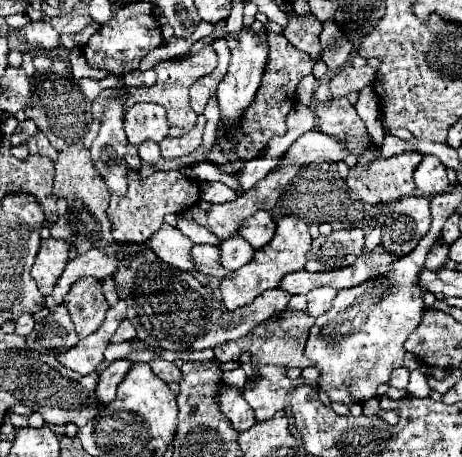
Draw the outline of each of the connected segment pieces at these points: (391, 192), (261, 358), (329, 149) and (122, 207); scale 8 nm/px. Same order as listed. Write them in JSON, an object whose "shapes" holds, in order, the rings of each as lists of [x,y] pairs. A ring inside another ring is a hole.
{"shapes":[[[[402,152],[402,154],[396,154],[396,156],[390,156],[386,160],[374,160],[370,162],[366,168],[362,166],[354,166],[350,168],[348,172],[348,178],[346,178],[346,184],[348,188],[366,204],[384,204],[384,202],[394,202],[398,198],[404,198],[404,196],[410,196],[416,188],[414,184],[414,170],[418,168],[418,164],[422,162],[422,154],[420,152]]],[[[284,310],[284,312],[274,314],[270,320],[266,320],[260,330],[254,330],[252,334],[240,338],[240,340],[224,342],[224,344],[216,346],[214,352],[216,352],[218,362],[234,362],[240,358],[242,352],[252,352],[252,364],[254,366],[262,366],[262,364],[276,364],[276,366],[286,366],[286,368],[314,366],[312,360],[308,360],[304,356],[306,338],[308,338],[308,332],[312,326],[314,326],[314,318],[308,312]]],[[[310,130],[290,146],[286,158],[310,164],[310,162],[340,162],[348,154],[350,150],[338,138]]],[[[170,170],[170,172],[156,172],[148,178],[140,178],[138,174],[128,176],[128,192],[120,196],[110,198],[108,206],[108,218],[112,222],[112,236],[126,244],[142,244],[158,226],[162,226],[166,214],[182,214],[184,210],[196,206],[200,200],[200,184],[196,180],[184,176],[180,170]]]]}

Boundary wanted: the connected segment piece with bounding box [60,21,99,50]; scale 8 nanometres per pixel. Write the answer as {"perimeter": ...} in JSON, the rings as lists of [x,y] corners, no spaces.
{"perimeter":[[[91,21],[82,32],[78,32],[78,34],[70,34],[70,36],[60,36],[60,42],[62,42],[62,46],[64,48],[68,48],[68,50],[74,50],[74,48],[82,48],[86,42],[88,42],[88,38],[92,36],[97,30],[99,26]]]}

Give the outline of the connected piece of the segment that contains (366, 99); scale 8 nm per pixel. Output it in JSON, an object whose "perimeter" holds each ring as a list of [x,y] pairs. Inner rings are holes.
{"perimeter":[[[366,86],[366,88],[360,90],[360,98],[358,98],[356,110],[358,110],[358,116],[366,122],[368,134],[380,144],[380,142],[384,140],[386,132],[384,132],[384,128],[382,128],[382,120],[380,120],[380,104],[378,104],[374,86]]]}

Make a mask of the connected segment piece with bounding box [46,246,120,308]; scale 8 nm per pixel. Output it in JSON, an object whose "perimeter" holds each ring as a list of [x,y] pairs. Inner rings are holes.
{"perimeter":[[[108,246],[108,252],[112,252],[112,254],[106,254],[104,250],[90,250],[86,254],[72,256],[68,260],[62,276],[58,278],[52,294],[46,296],[46,308],[54,308],[58,304],[62,304],[70,286],[74,282],[78,282],[80,278],[94,276],[94,278],[102,280],[102,278],[114,274],[118,270],[118,264],[120,264],[120,258],[114,256],[116,250],[118,250],[118,246]]]}

